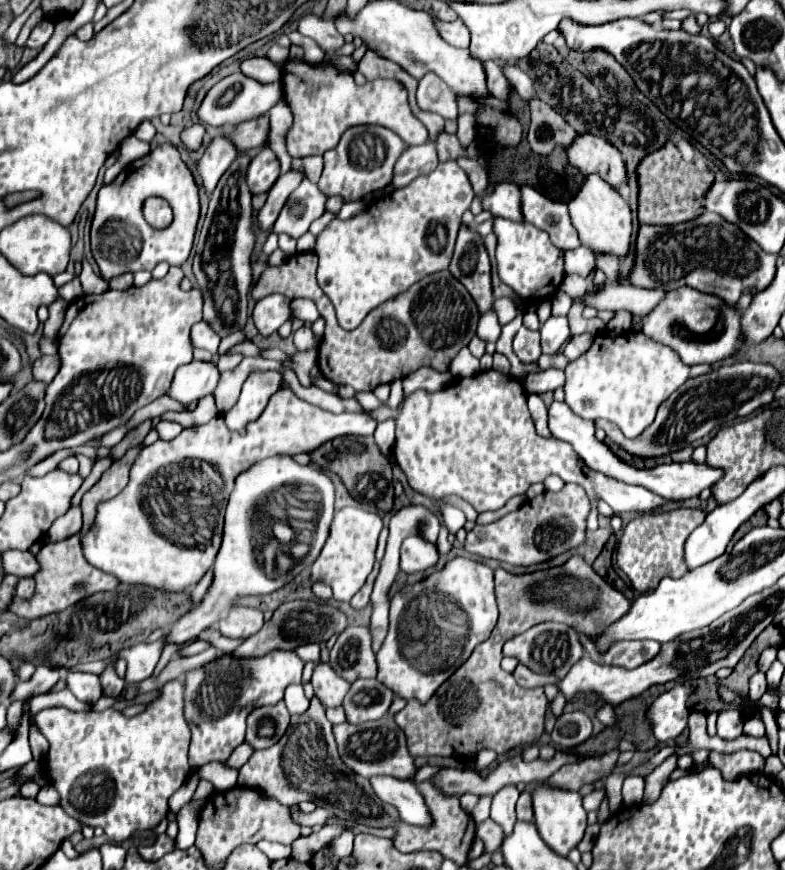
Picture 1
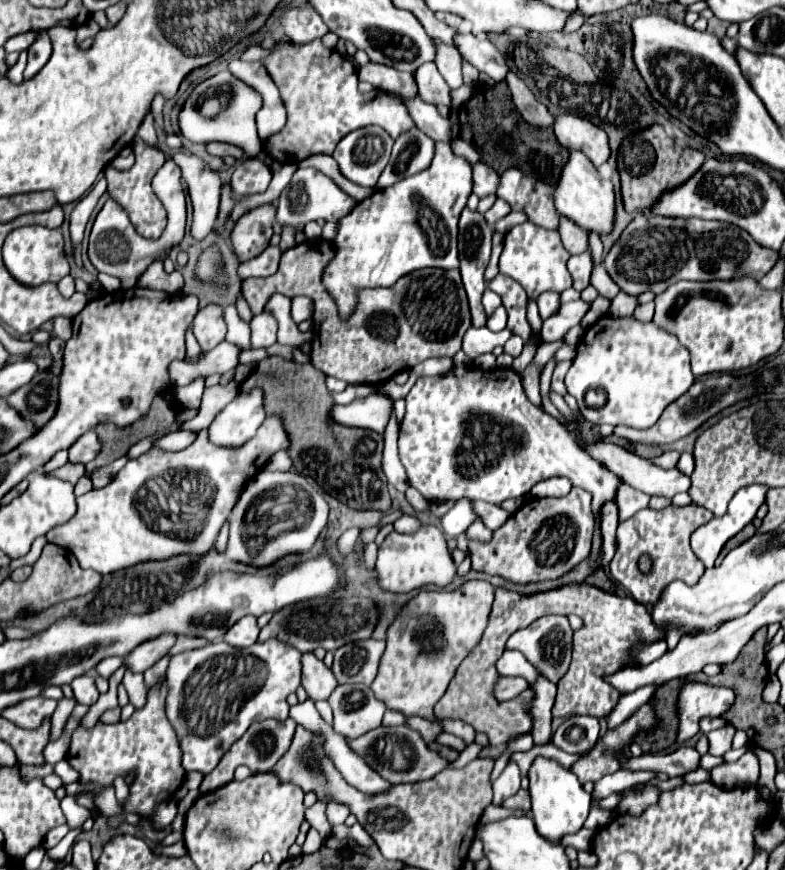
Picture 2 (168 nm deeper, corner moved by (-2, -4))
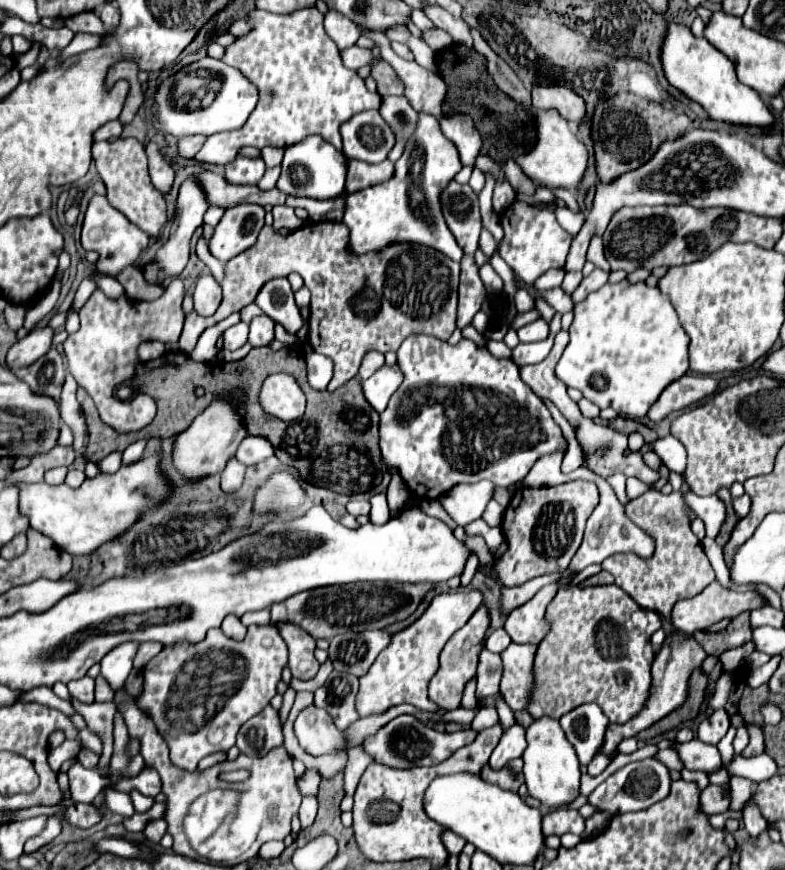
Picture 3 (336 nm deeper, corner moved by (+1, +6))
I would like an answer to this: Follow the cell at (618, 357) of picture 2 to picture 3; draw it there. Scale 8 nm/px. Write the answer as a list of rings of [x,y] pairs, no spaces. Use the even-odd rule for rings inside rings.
[[[621,280],[617,284],[607,284],[597,292],[591,292],[583,302],[575,304],[575,318],[569,328],[569,344],[557,364],[557,376],[569,388],[577,388],[583,396],[595,402],[599,408],[615,408],[617,414],[637,420],[647,416],[651,404],[659,398],[659,394],[681,374],[687,372],[687,348],[689,338],[681,328],[675,308],[667,300],[667,296],[657,286],[647,286],[645,282],[631,284],[629,280]],[[603,376],[607,386],[597,386],[593,380]]]

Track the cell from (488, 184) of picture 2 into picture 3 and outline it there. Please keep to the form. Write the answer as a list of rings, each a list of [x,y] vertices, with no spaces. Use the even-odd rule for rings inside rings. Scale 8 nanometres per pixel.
[[[443,114],[439,118],[439,126],[443,136],[447,136],[457,146],[461,162],[473,166],[475,156],[481,150],[481,136],[473,126],[473,118],[467,114]]]

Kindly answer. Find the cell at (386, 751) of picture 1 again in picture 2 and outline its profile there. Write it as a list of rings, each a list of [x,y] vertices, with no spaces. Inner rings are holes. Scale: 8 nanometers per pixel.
[[[380,726],[380,728],[374,728],[374,730],[358,736],[358,738],[346,738],[346,742],[384,780],[390,780],[392,784],[408,784],[408,782],[414,784],[414,782],[430,780],[432,776],[436,776],[440,770],[444,770],[450,764],[440,754],[428,750],[428,746],[418,736],[418,732],[410,730],[408,726],[394,726],[394,728]]]

